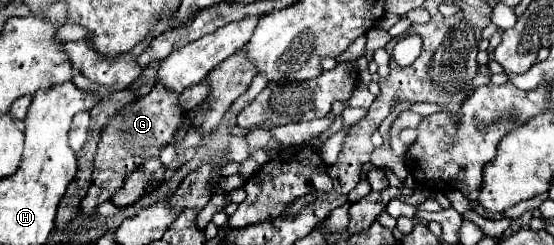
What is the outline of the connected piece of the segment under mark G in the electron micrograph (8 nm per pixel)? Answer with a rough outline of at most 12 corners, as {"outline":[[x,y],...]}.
{"outline":[[156,85],[102,131],[82,215],[170,143],[178,93]]}

